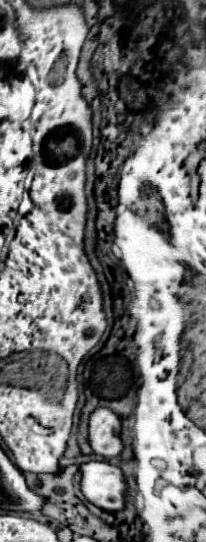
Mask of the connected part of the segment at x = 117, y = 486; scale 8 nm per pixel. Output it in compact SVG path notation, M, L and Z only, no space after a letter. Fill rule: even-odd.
M89 461L79 467L81 493L89 503L105 511L119 511L125 505L125 479L119 467L107 461Z

